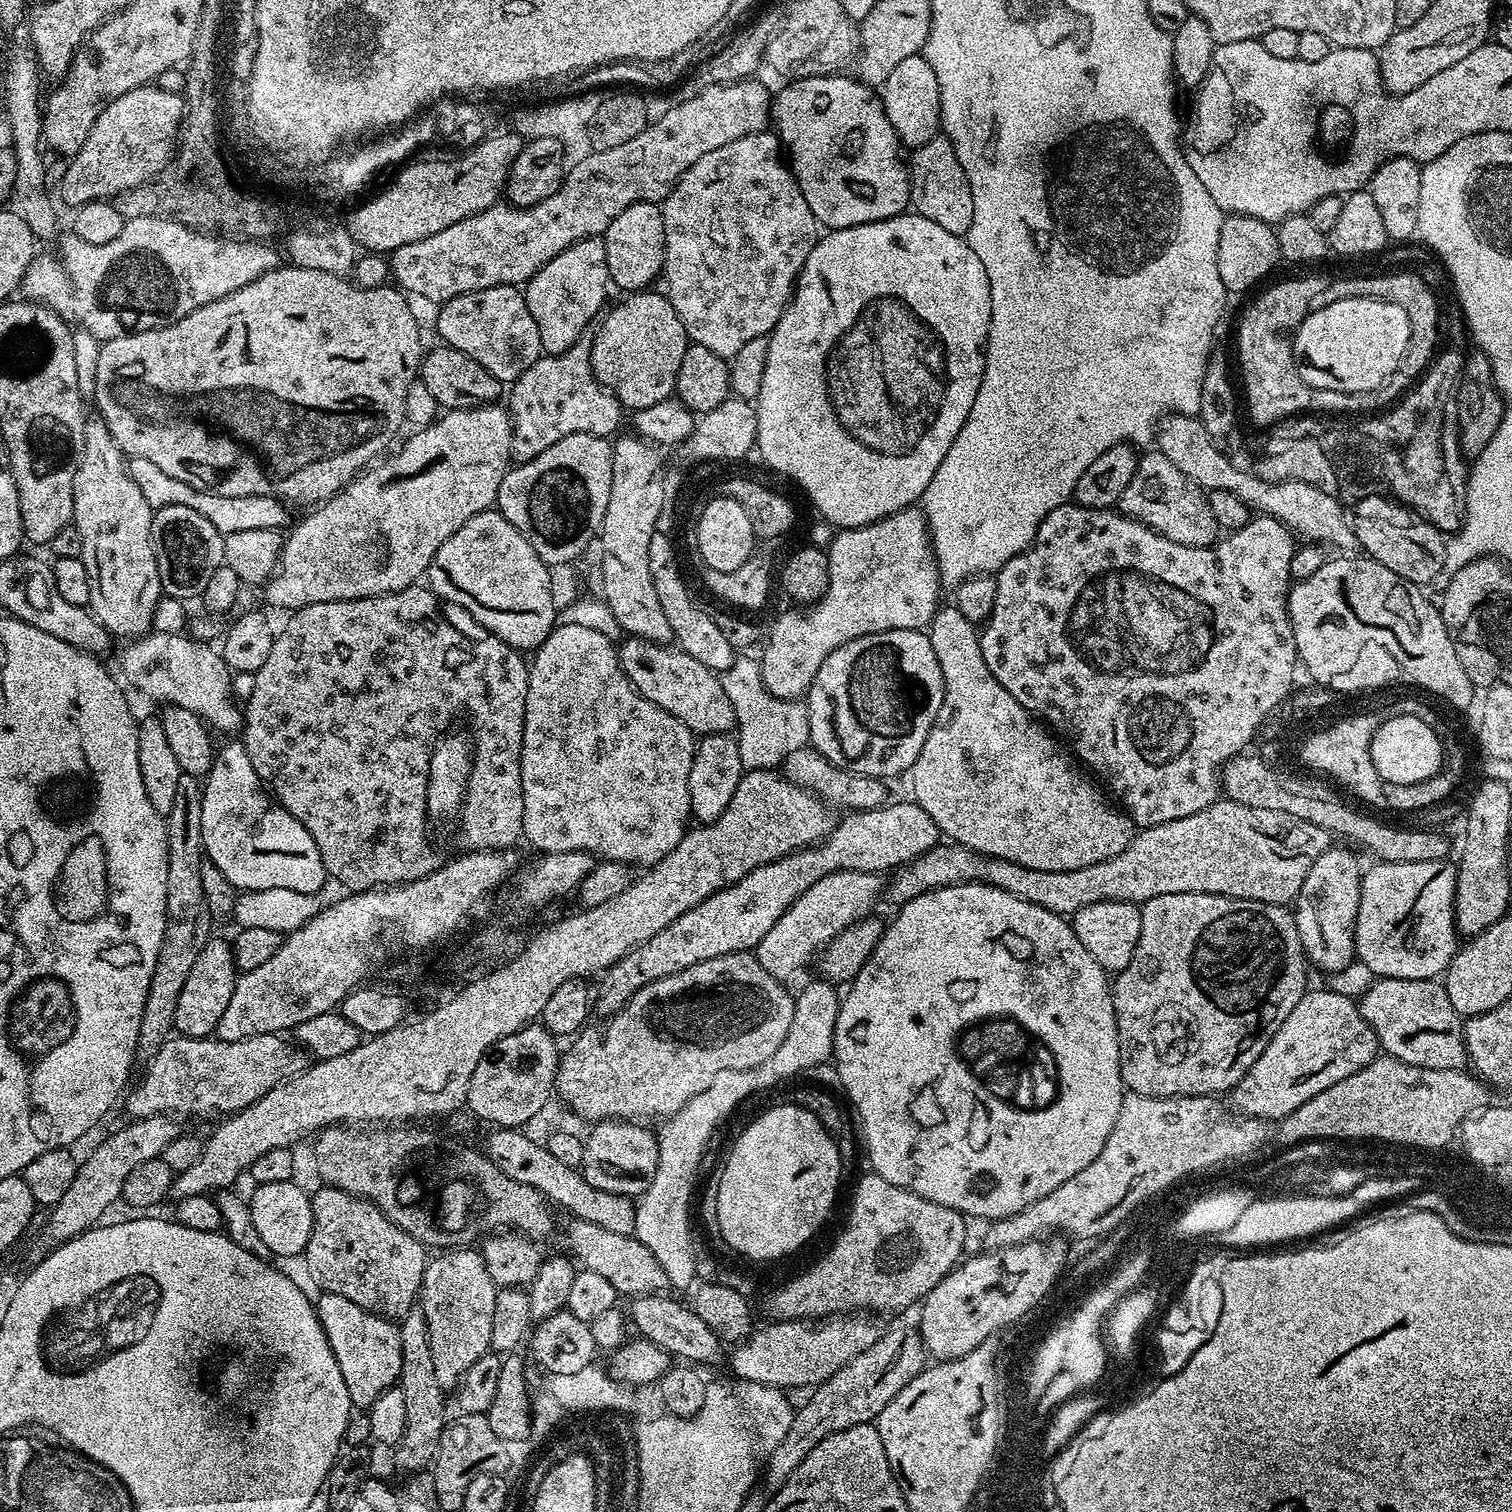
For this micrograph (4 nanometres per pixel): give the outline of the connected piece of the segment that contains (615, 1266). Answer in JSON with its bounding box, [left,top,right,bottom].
[566,1219,669,1297]

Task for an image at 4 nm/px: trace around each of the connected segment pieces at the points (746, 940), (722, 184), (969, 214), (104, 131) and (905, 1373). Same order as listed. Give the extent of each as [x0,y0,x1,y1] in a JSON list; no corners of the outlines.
[[600,803,941,1014],[660,130,822,358],[910,134,974,237],[60,86,185,206],[762,1328,926,1494]]

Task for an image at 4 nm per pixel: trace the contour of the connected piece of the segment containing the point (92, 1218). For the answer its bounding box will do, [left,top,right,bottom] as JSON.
[28,1115,178,1266]

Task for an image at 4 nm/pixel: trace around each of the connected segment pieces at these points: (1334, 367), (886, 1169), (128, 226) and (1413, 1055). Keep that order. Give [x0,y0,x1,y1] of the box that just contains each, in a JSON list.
[[1292,296,1410,394],[834,884,1126,1222],[19,215,282,342],[1358,976,1469,1072]]

